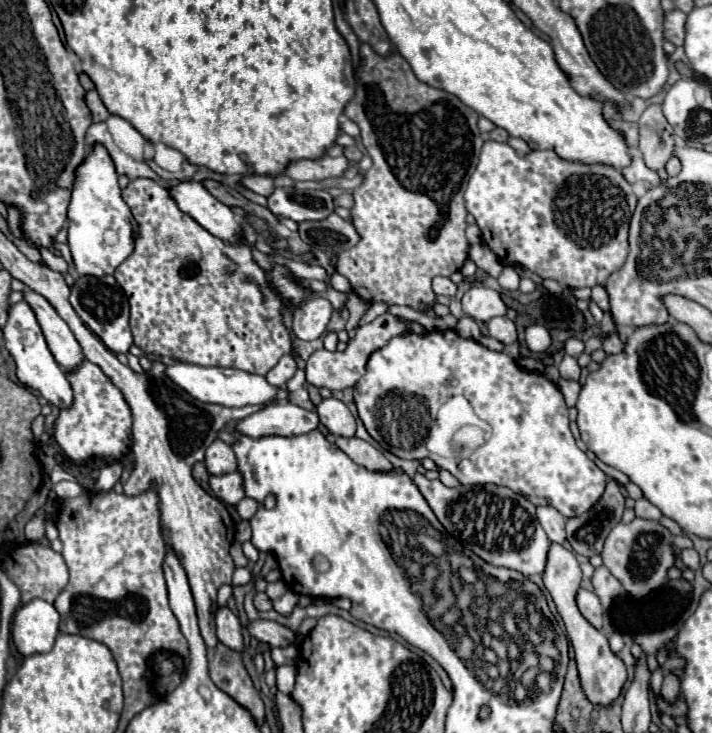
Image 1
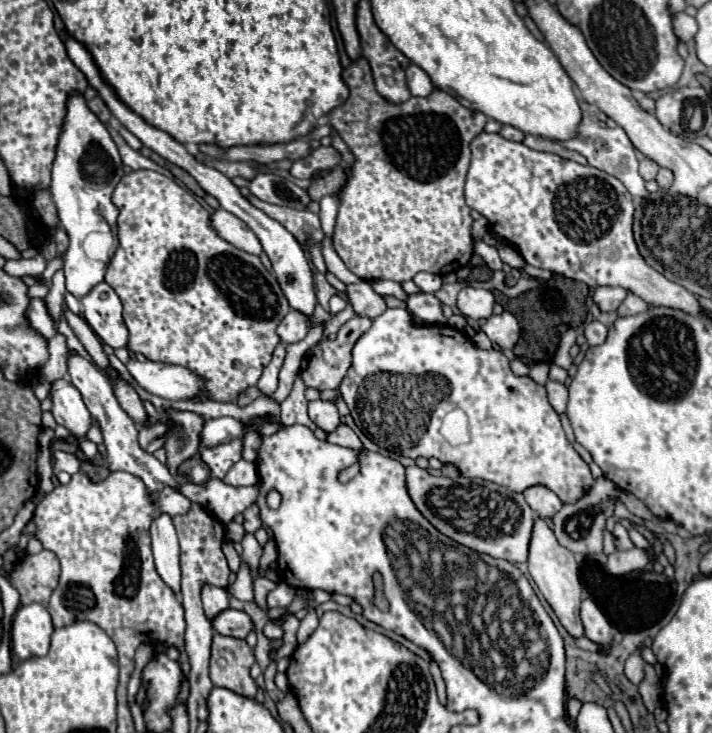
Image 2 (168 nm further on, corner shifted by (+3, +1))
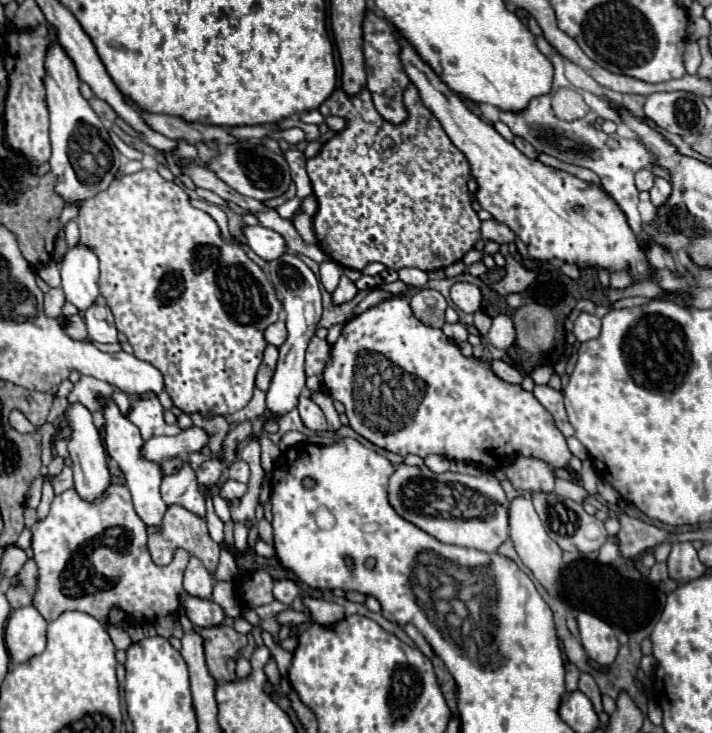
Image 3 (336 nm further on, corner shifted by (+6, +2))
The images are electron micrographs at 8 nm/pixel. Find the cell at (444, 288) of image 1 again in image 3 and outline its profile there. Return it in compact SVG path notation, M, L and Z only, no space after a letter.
M405 267L405 269L399 271L399 279L401 279L405 285L409 285L409 287L421 289L421 287L427 285L429 275L427 275L425 271L421 271L421 269L413 269L413 267L409 269L409 267Z

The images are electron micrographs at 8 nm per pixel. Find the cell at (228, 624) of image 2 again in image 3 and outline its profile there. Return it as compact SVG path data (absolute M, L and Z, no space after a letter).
M187 593L181 595L185 609L187 609L187 617L197 625L197 627L215 627L225 623L225 611L221 609L221 605L213 603L213 601L205 601L205 599L197 599L191 597Z

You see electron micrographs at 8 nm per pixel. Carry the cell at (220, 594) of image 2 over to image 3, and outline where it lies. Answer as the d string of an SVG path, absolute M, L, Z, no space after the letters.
M195 557L189 559L189 565L185 569L185 579L183 579L183 589L199 599L211 599L213 593L213 577L207 573L203 563Z

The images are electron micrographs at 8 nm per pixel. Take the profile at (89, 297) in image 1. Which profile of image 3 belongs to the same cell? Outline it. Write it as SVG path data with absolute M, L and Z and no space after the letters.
M103 295L97 297L95 305L83 313L89 337L95 343L117 343L117 327L113 321L113 313Z

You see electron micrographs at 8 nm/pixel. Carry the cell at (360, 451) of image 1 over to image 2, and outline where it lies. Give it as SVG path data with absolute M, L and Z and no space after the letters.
M344 422L326 436L326 440L330 444L338 444L338 446L346 446L346 448L354 448L354 450L360 450L362 448L362 442L358 440L358 436L354 434L352 428L348 428Z

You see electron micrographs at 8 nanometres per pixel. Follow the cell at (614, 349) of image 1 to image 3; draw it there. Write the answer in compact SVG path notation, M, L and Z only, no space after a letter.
M581 313L575 321L575 327L573 327L573 333L579 341L591 341L595 337L599 337L601 333L601 319L595 317L595 315L589 315L589 313Z

